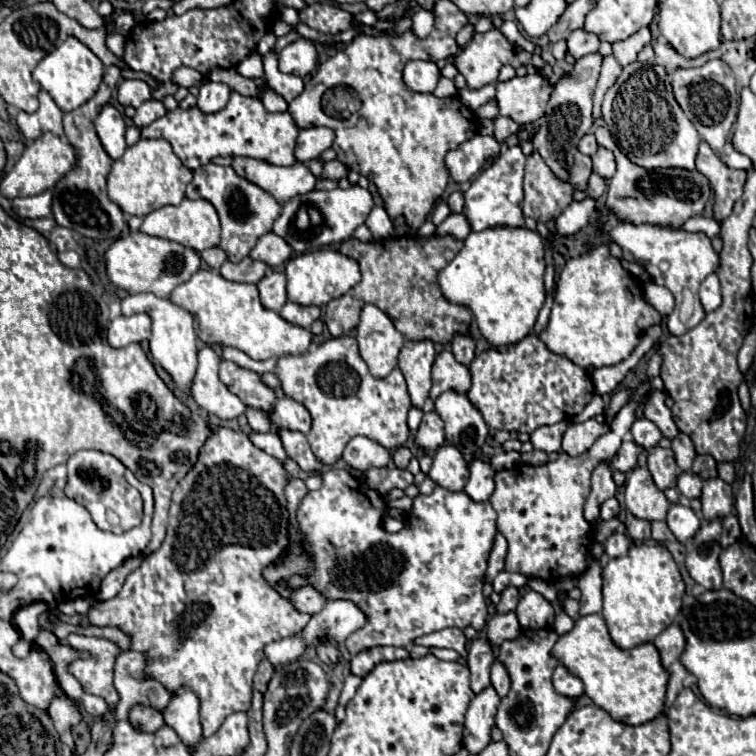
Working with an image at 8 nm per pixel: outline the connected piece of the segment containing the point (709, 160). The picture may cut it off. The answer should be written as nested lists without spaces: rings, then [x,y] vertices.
[[[701,141],[701,145],[699,145],[695,165],[697,165],[699,173],[709,177],[711,187],[715,191],[715,205],[713,205],[715,221],[723,221],[731,213],[733,203],[741,197],[747,173],[729,169],[721,161],[721,157],[711,151],[711,147],[705,141]]]

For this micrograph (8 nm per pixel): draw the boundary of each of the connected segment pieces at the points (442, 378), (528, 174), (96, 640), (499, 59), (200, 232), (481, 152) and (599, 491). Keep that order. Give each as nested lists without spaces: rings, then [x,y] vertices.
[[[441,351],[433,363],[433,387],[429,397],[437,399],[441,393],[455,389],[459,393],[467,393],[471,385],[471,371],[467,365],[459,363],[451,351]]]
[[[539,153],[529,155],[525,165],[523,215],[547,223],[549,217],[557,219],[571,201],[573,187],[553,177],[551,169],[545,165],[545,161],[541,161]]]
[[[70,634],[67,645],[75,651],[89,651],[89,659],[75,659],[67,665],[67,671],[81,683],[85,693],[99,695],[109,705],[111,715],[115,715],[115,705],[119,703],[119,693],[113,685],[113,665],[121,649],[101,637]]]
[[[497,29],[489,33],[475,33],[473,39],[455,57],[455,67],[465,77],[469,89],[495,83],[503,63],[513,67],[529,65],[531,55],[527,51],[515,55],[507,37]]]
[[[183,199],[181,205],[177,207],[161,207],[161,209],[155,209],[151,211],[149,215],[145,215],[143,219],[143,225],[139,227],[141,233],[147,233],[147,235],[153,235],[153,237],[163,237],[163,239],[169,239],[169,241],[175,241],[175,243],[181,243],[185,247],[191,247],[195,251],[203,251],[207,247],[213,247],[213,245],[219,245],[219,235],[221,235],[221,225],[219,225],[219,217],[217,217],[217,211],[215,207],[205,201],[205,199]]]
[[[475,135],[469,141],[461,143],[457,151],[449,151],[445,165],[457,183],[467,183],[475,179],[481,169],[499,155],[499,143],[495,137]]]
[[[599,465],[593,471],[593,489],[591,495],[585,503],[585,519],[589,521],[589,525],[597,525],[601,521],[599,517],[599,507],[601,503],[605,503],[607,499],[615,497],[615,483],[611,479],[611,467],[609,465]]]

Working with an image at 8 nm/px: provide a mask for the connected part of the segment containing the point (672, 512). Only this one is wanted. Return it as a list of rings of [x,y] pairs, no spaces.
[[[673,503],[667,513],[667,525],[673,531],[673,535],[685,543],[687,539],[693,537],[693,533],[701,527],[701,521],[693,513],[691,507],[685,507],[681,503]]]

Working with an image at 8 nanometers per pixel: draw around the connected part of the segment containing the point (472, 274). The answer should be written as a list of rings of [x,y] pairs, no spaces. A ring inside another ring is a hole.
[[[485,229],[485,231],[471,231],[469,237],[463,241],[461,251],[453,257],[451,263],[447,263],[445,269],[441,269],[437,283],[441,285],[441,291],[445,293],[447,301],[467,305],[477,323],[481,335],[493,345],[513,345],[525,339],[535,325],[537,313],[545,303],[545,249],[543,249],[543,237],[537,231],[531,229]]]

